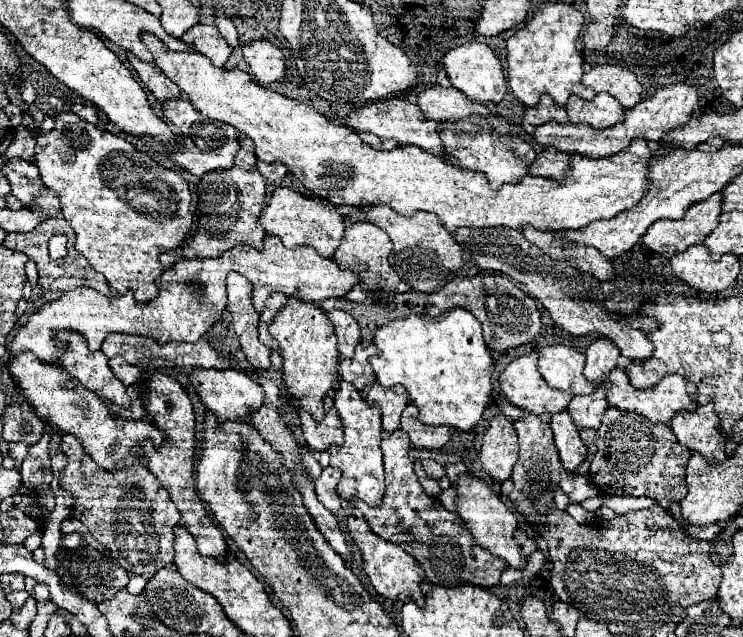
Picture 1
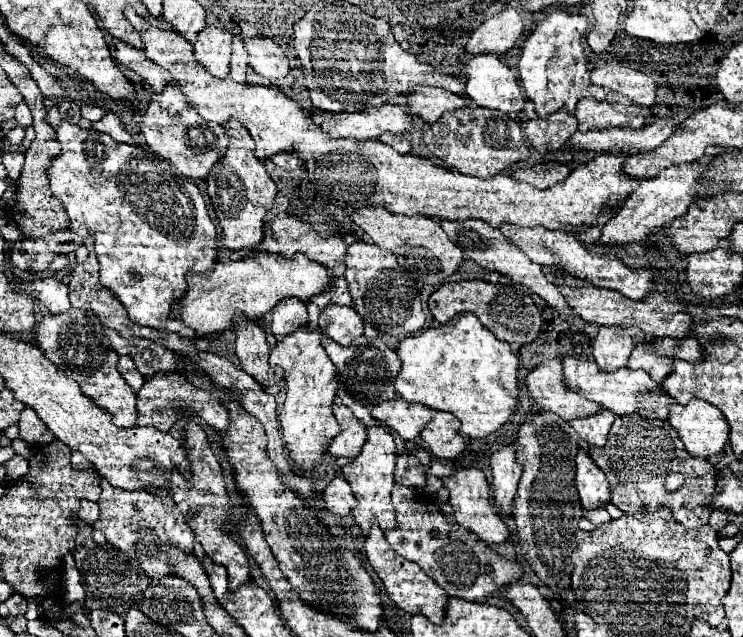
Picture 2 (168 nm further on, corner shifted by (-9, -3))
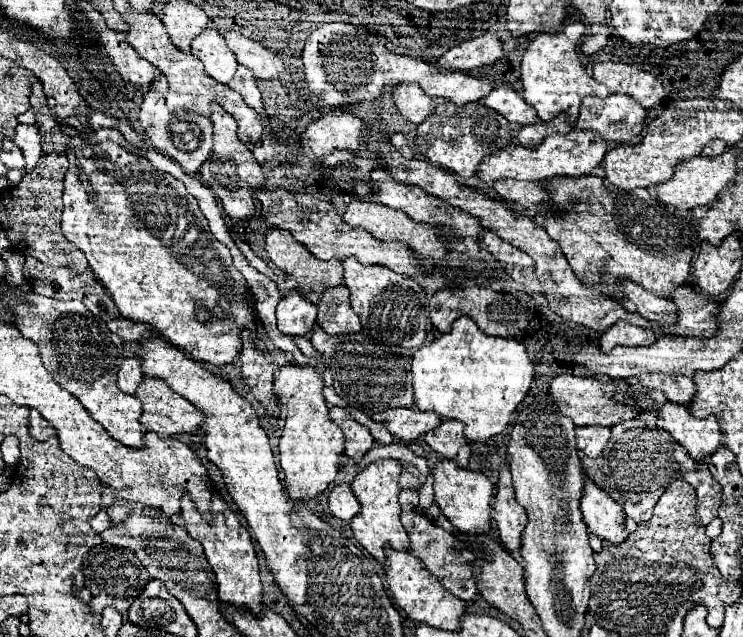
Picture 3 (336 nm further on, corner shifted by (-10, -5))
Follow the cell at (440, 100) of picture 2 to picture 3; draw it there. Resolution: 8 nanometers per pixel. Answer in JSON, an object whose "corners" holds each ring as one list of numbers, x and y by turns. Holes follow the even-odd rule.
{"corners":[[401,83,393,87,392,96,403,118,411,120,413,124,421,124,439,104,443,104,443,98,427,96,415,83]]}

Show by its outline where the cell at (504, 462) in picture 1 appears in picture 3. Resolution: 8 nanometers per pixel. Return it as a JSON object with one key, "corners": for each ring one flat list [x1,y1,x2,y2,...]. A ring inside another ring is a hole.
{"corners":[[503,466,499,474,499,486,493,504,493,520,497,524,499,538,505,544,505,548,509,552,519,550,523,526,527,524,527,514,523,506,519,506,515,500,515,492,511,486,511,472,507,466]]}

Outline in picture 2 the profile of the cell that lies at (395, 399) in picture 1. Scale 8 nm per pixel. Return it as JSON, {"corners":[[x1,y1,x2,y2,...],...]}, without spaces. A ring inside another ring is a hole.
{"corners":[[396,398,374,406,372,416,376,420,382,420,394,432,398,432,400,438,414,440,420,434,420,430,432,420,434,410,422,404,410,404,402,398]]}

